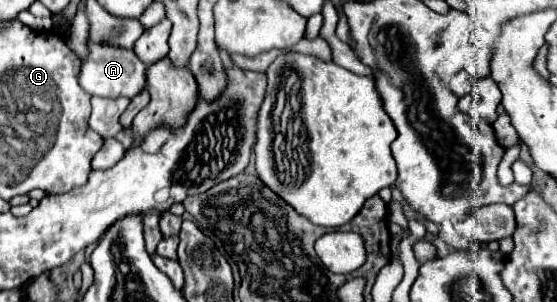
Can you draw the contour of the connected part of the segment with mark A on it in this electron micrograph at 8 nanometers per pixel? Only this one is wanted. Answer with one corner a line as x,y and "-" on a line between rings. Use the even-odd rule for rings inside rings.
88,39
88,55
82,59
78,83
84,91
96,97
134,97
146,85
146,65
134,55
134,49
110,47
110,43
94,43

